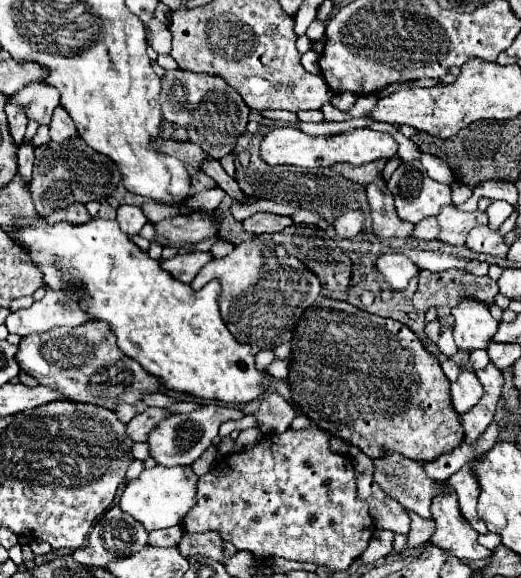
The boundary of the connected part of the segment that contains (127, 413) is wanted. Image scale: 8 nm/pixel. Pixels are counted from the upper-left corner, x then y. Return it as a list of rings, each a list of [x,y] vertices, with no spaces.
[[[121,403],[121,407],[115,409],[117,417],[123,421],[123,423],[129,423],[129,419],[133,419],[137,413],[145,411],[147,405],[145,403],[137,403],[137,405],[129,405],[129,403]]]

